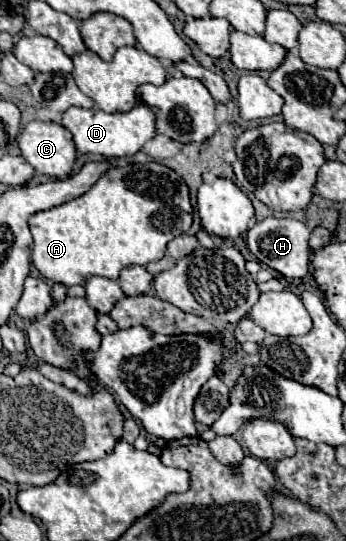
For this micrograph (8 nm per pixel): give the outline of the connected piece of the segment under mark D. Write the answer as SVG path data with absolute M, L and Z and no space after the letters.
M137 104L133 110L125 114L107 114L99 108L83 110L83 108L71 108L63 114L61 120L63 126L67 126L73 134L75 146L83 154L99 154L105 158L117 158L117 156L133 156L143 148L143 144L157 136L155 126L155 114L147 104Z

